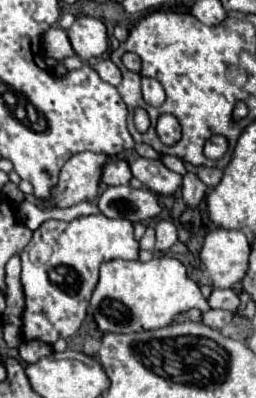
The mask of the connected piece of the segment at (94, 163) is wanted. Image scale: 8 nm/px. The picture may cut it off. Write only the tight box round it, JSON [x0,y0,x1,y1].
[44,152,108,208]

